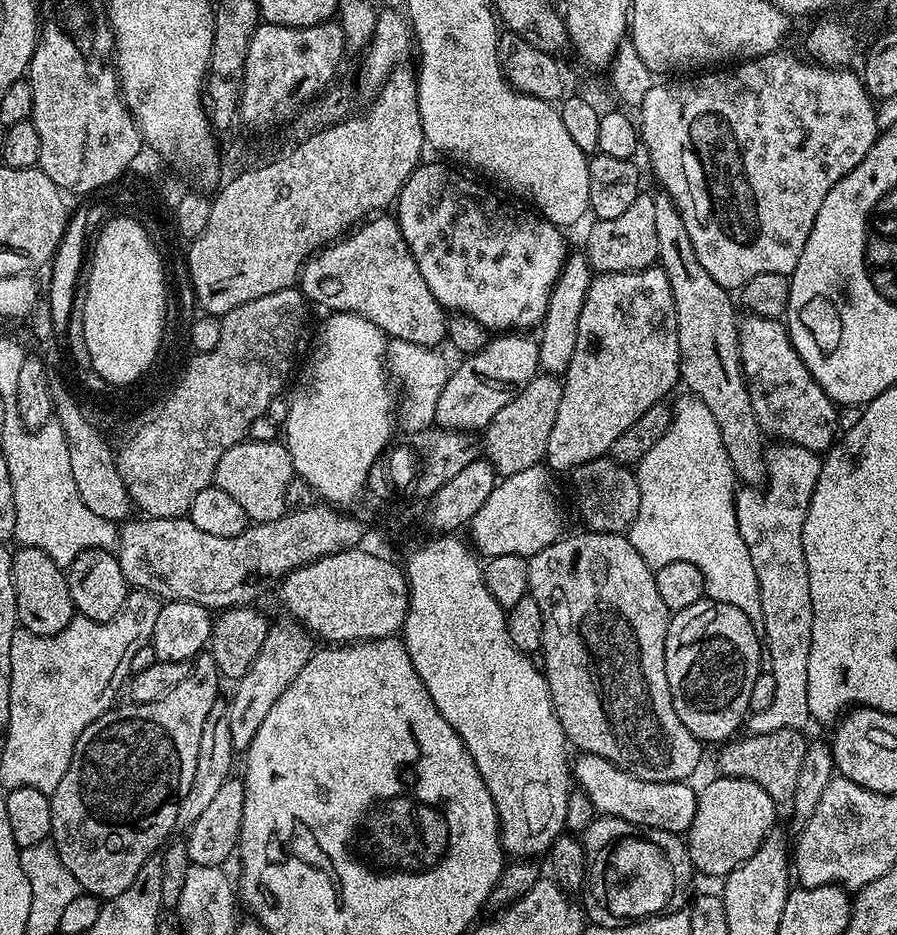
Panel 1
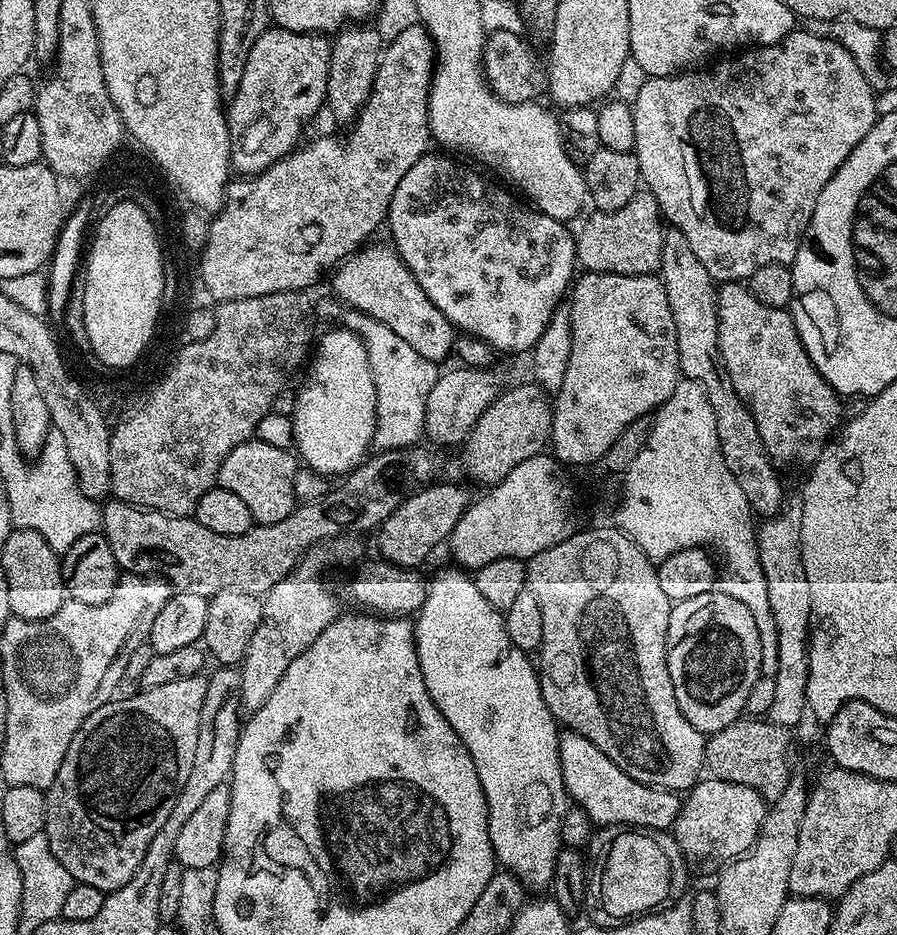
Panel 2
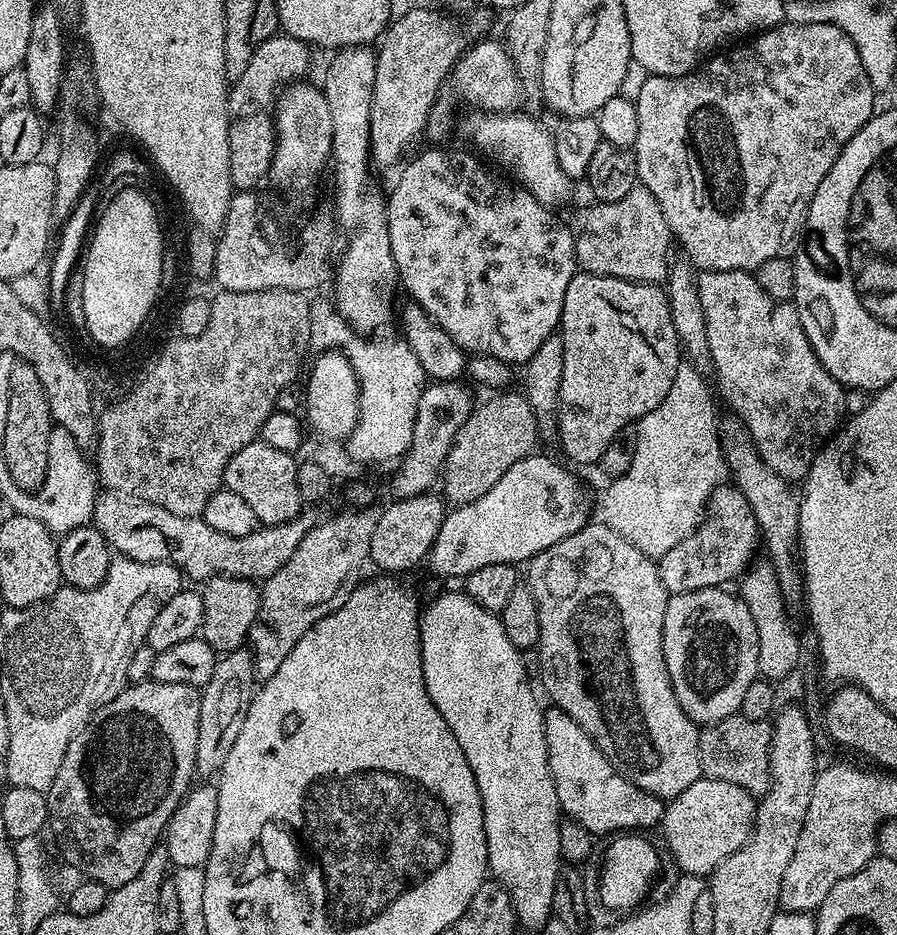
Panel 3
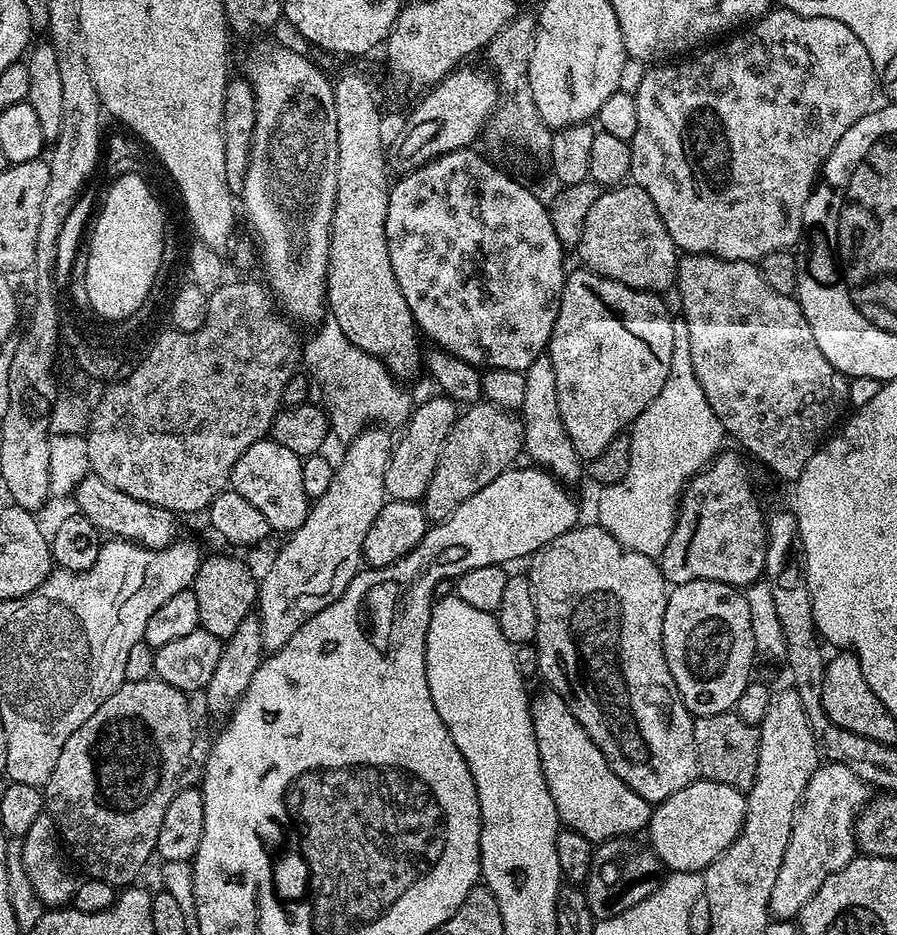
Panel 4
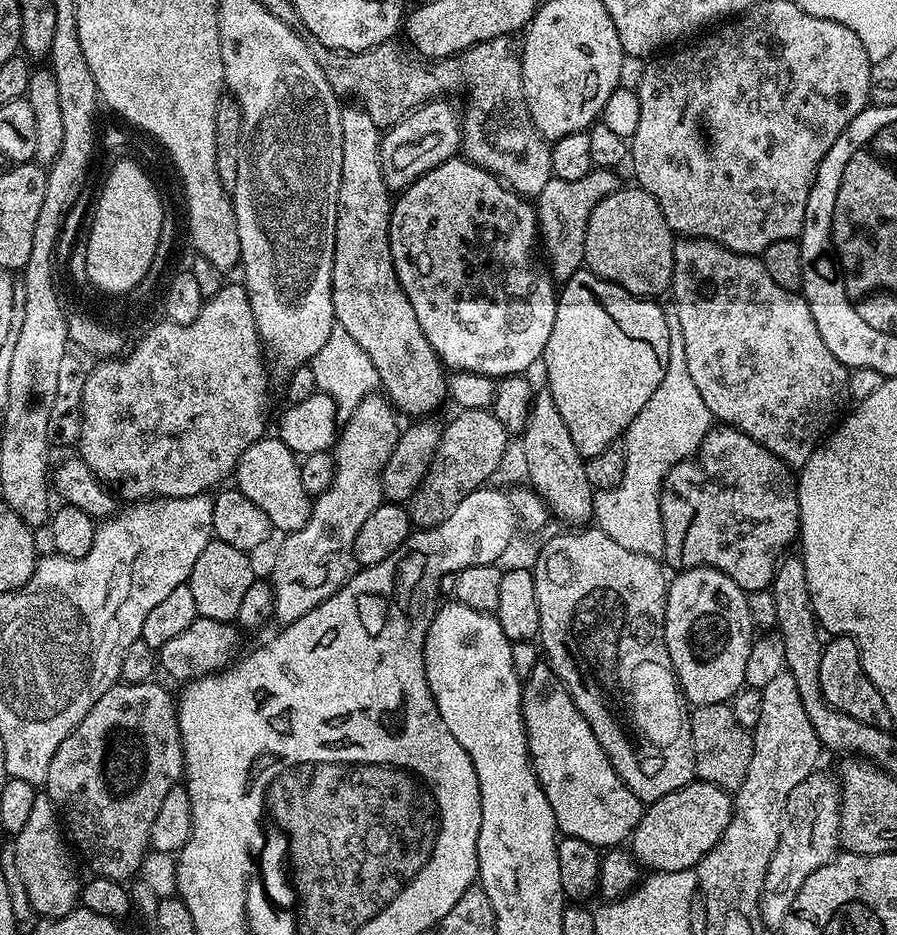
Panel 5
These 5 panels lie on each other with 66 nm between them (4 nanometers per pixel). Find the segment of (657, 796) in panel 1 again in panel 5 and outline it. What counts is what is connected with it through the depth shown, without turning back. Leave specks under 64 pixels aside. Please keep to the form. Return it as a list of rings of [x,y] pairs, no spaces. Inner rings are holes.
[[[541,662],[534,666],[534,674],[523,681],[520,697],[532,769],[546,794],[546,802],[550,802],[550,810],[554,810],[557,829],[564,836],[590,842],[601,850],[611,850],[623,845],[644,817],[645,805],[629,790],[626,782],[622,782],[622,778],[608,761],[598,738],[594,738],[594,730],[590,730],[590,722],[586,722],[578,706],[574,706],[570,690],[566,690],[549,664]]]

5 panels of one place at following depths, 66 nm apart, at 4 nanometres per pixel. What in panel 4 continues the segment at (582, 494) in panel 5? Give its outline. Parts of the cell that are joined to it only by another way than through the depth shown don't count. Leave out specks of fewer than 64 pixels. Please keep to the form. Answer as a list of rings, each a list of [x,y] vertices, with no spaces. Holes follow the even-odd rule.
[[[548,355],[539,356],[524,372],[526,378],[526,394],[522,398],[522,406],[518,409],[524,421],[523,451],[533,465],[551,472],[557,480],[565,485],[573,486],[586,472],[579,454],[574,450],[574,442],[570,442],[570,434],[566,434],[566,426],[562,422],[562,410],[558,410],[558,378],[554,378],[554,362]]]

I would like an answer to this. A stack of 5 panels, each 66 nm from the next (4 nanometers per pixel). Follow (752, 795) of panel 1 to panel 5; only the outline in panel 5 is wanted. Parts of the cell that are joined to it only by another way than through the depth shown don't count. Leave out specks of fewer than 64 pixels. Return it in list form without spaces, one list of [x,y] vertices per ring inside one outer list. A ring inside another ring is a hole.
[[[703,782],[687,784],[666,794],[666,798],[651,801],[630,837],[630,851],[636,857],[636,863],[652,872],[695,869],[703,856],[714,850],[726,826],[730,826],[733,803],[729,793]]]

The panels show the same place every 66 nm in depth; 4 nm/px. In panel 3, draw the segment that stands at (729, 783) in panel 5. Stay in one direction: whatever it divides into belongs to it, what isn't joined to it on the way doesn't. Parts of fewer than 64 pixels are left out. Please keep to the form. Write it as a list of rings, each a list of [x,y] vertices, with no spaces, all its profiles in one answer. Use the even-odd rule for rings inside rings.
[[[739,714],[709,724],[701,731],[698,742],[700,771],[707,779],[734,782],[754,798],[765,796],[772,787],[772,725],[768,720],[751,720]]]

